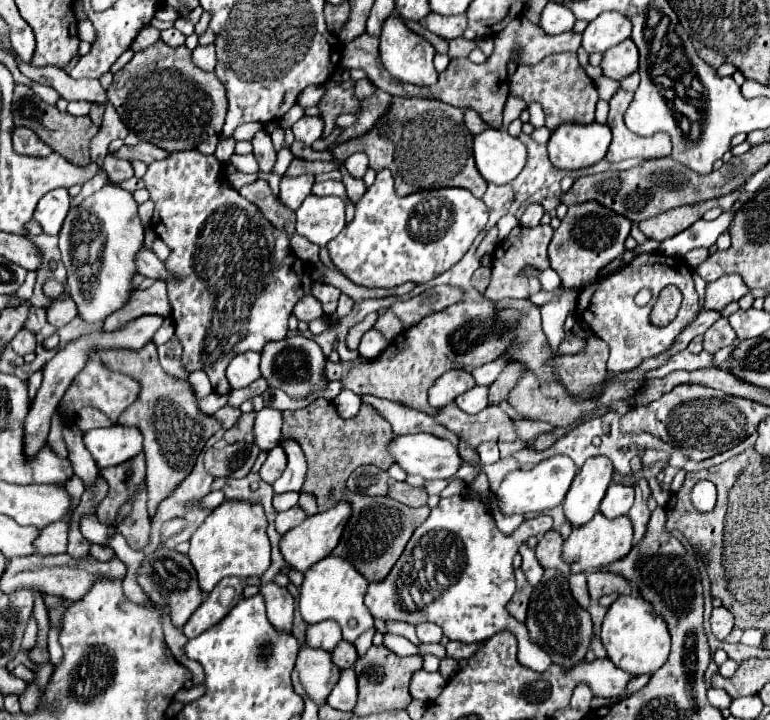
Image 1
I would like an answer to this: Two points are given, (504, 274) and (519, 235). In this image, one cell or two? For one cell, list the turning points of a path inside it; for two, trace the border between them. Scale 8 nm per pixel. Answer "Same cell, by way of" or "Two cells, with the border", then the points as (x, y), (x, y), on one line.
Same cell, by way of (517, 257)

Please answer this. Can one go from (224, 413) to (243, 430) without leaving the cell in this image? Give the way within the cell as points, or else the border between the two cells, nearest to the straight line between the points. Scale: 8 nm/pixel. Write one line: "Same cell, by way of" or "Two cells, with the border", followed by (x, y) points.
Two cells, with the border (226, 431), (230, 430), (239, 421), (239, 418), (242, 416), (242, 414)

